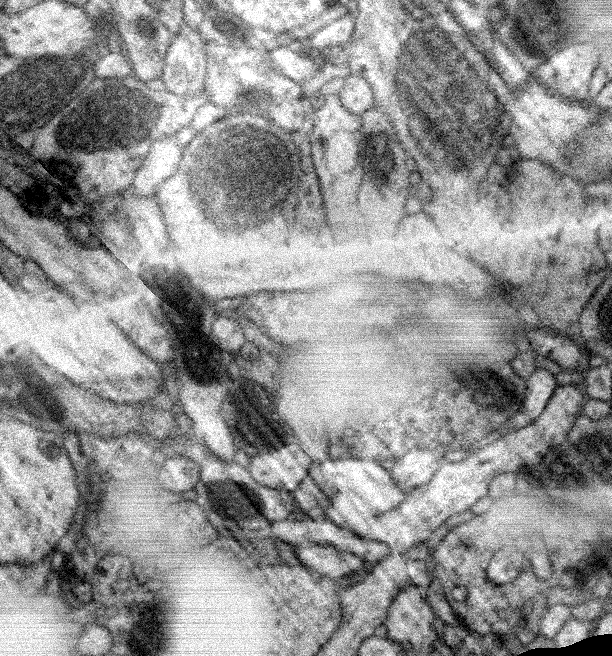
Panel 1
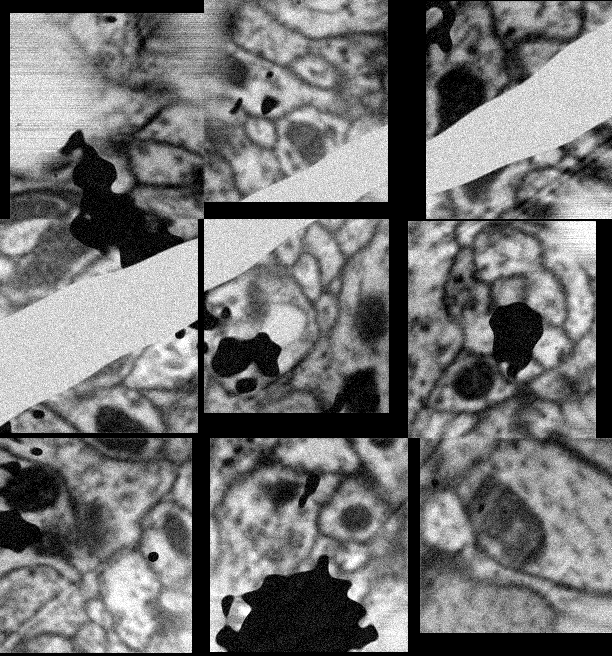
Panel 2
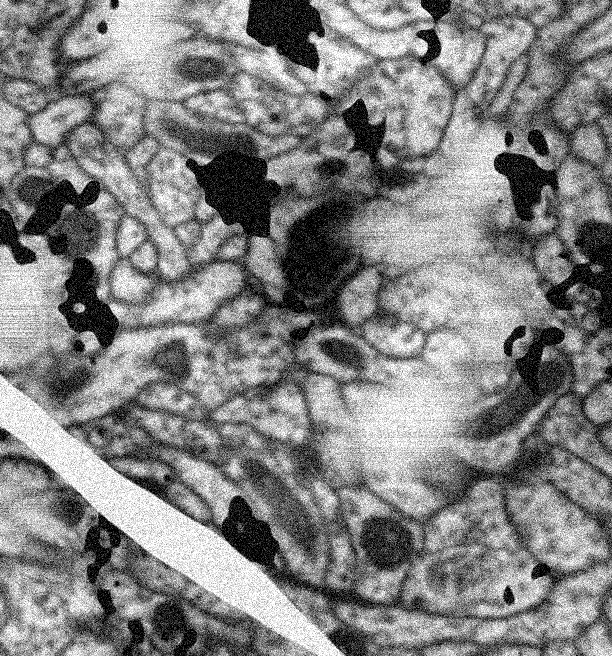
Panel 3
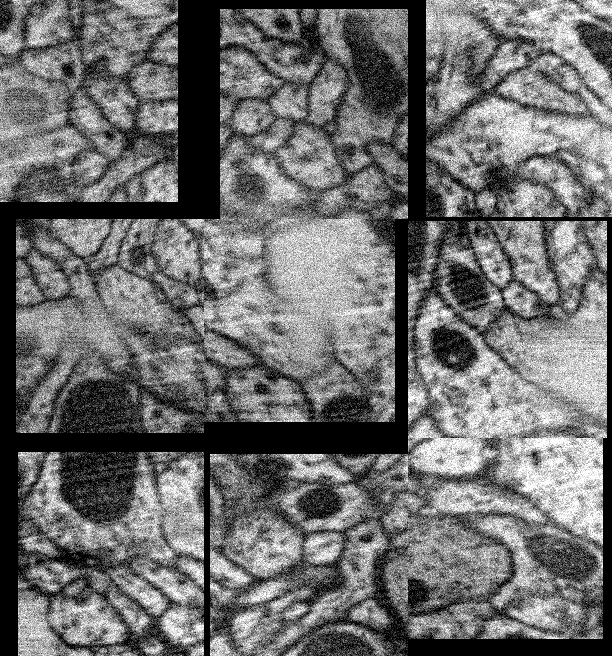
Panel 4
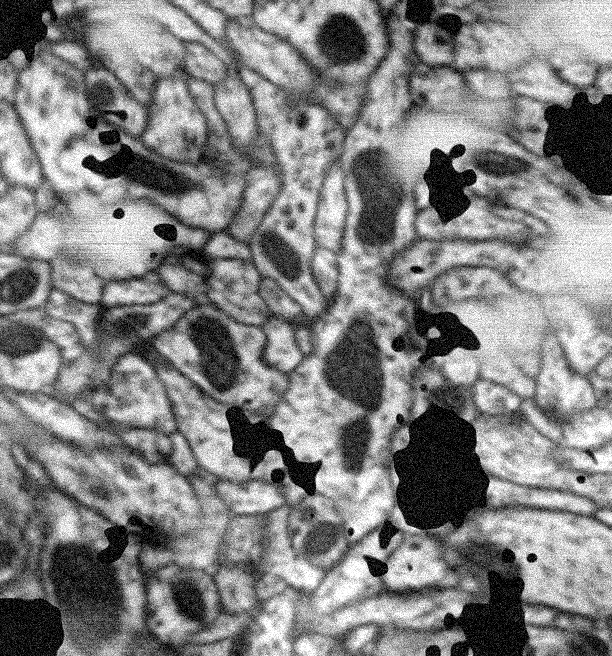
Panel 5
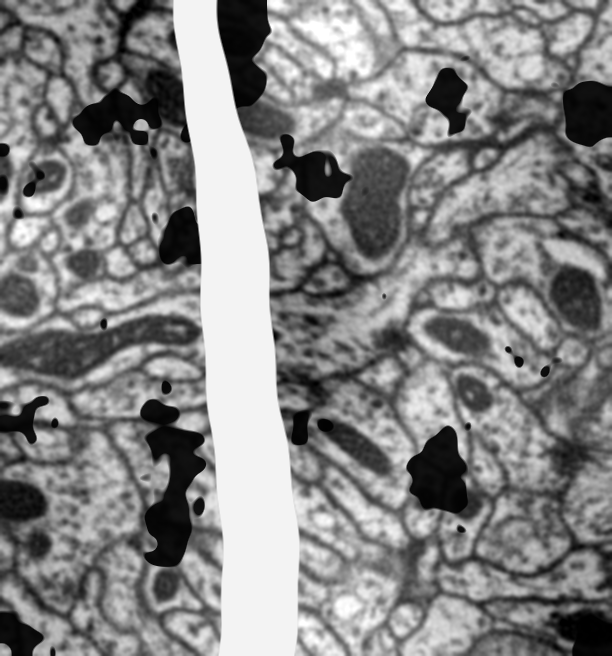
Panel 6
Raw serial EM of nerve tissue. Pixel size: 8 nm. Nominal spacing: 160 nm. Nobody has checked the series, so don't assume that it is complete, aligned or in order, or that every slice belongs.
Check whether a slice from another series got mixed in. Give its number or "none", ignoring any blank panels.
1

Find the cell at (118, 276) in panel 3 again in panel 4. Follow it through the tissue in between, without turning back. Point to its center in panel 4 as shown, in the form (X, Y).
(110, 94)

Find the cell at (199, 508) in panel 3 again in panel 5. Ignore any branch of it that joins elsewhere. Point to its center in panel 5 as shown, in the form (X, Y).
(261, 497)

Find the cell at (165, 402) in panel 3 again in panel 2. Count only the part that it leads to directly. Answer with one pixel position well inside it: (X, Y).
(176, 362)

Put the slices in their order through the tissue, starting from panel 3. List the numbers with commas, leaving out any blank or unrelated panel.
3, 6, 4, 5, 2

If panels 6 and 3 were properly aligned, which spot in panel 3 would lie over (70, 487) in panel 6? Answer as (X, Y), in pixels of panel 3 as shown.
(50, 555)

